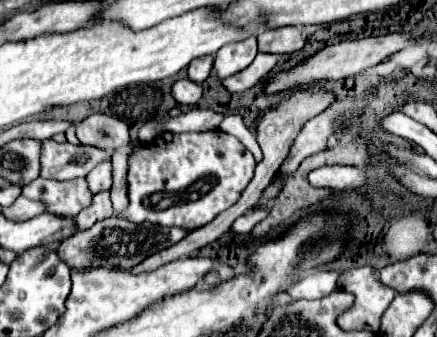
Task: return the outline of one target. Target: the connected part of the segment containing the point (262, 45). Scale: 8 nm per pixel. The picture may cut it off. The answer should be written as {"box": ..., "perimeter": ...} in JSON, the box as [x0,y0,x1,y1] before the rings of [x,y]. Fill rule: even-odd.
{"box":[259,27,307,53],"perimeter":[[[279,27],[263,31],[259,37],[259,51],[263,53],[295,53],[301,51],[307,43],[297,27]]]}

